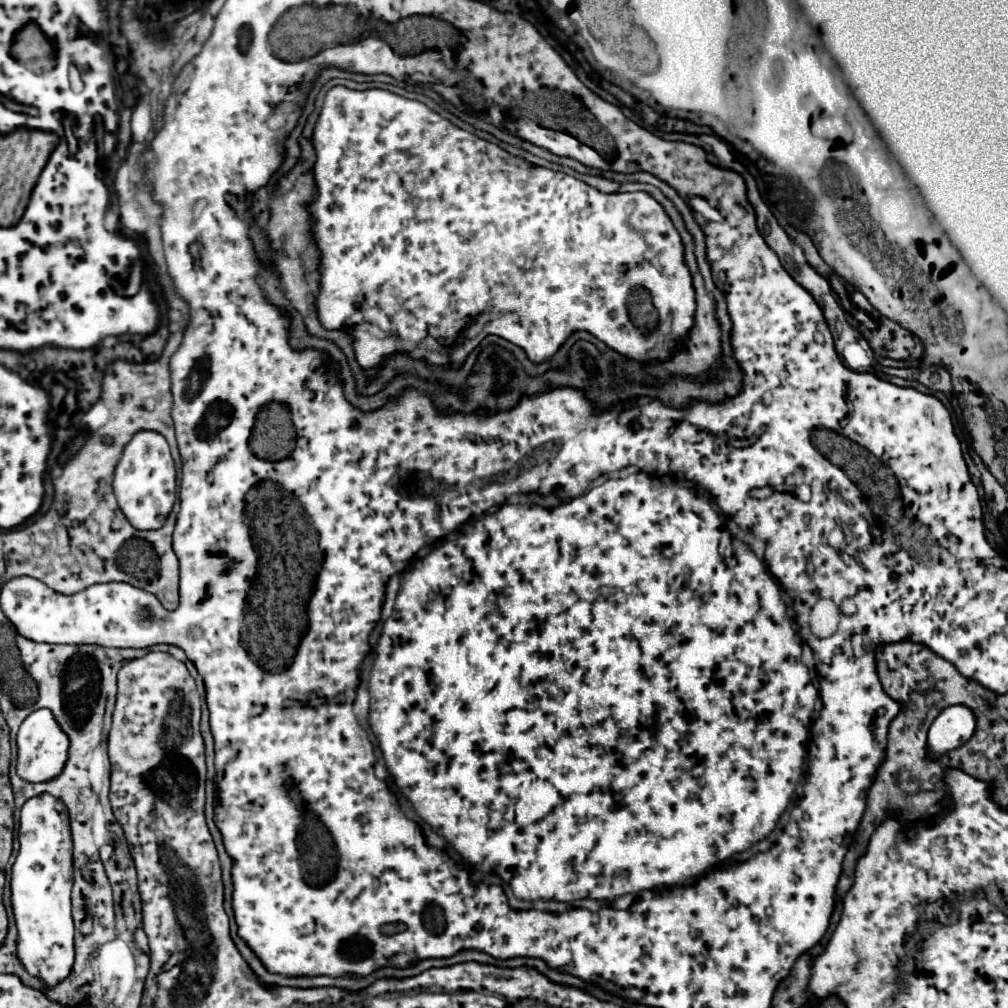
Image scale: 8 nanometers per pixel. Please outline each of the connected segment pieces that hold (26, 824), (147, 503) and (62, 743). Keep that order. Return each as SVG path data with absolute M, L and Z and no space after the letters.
M32 797L24 803L20 815L18 831L20 851L12 865L11 903L16 927L18 927L18 959L28 969L30 975L38 975L46 985L56 985L68 977L75 959L74 934L72 923L72 837L68 809L56 797Z
M140 431L124 447L114 471L114 495L130 524L138 530L160 529L176 501L176 469L170 447L160 433Z
M52 711L30 713L18 731L18 761L66 761L68 737L56 723Z

